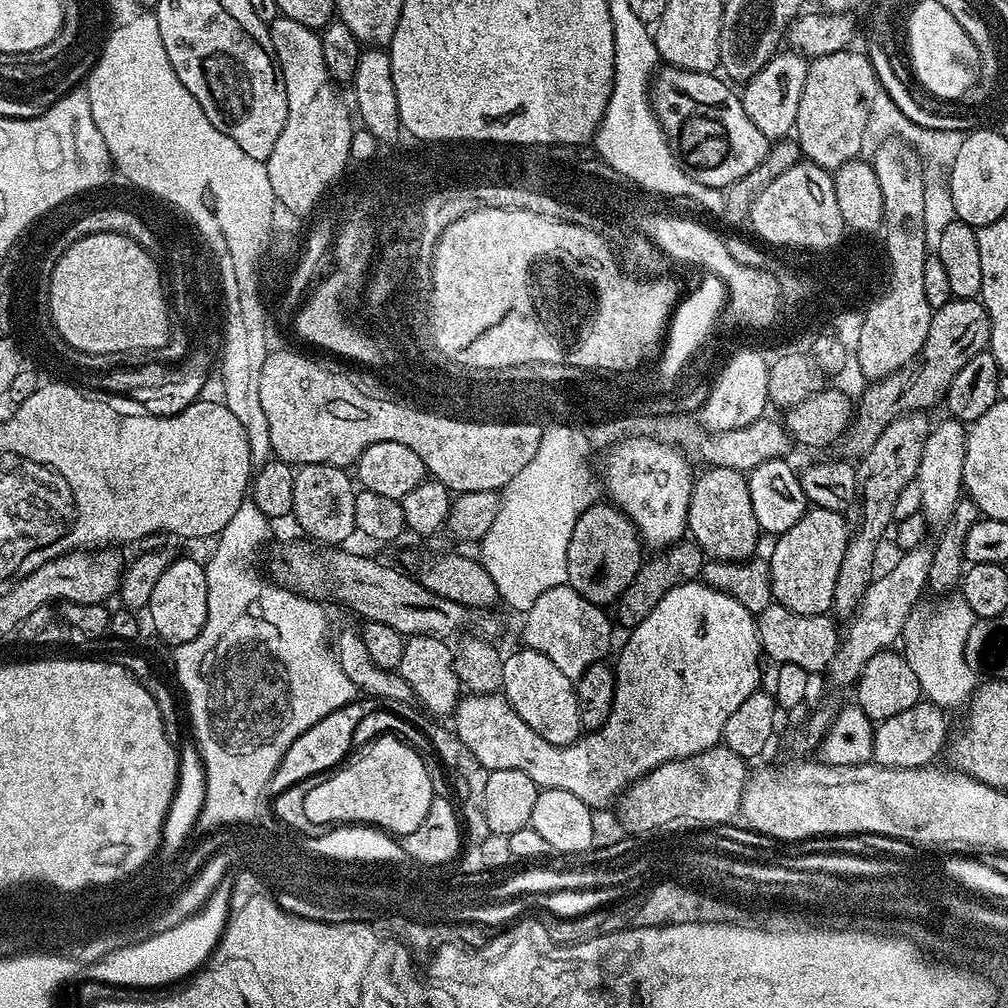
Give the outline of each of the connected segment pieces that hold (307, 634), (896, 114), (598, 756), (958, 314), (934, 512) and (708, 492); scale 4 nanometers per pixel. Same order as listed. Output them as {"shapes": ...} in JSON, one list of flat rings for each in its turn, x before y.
{"shapes":[[[245,502,238,506,234,518,230,518,230,522,226,522,226,526,220,531,219,537,215,541,217,544,216,549,212,552,212,557,204,564,206,586,208,587,206,590,206,626,202,626,198,638,185,644,175,645,174,648,174,652,176,652,176,680,180,683,185,698,188,699,188,712,192,715,192,732,196,735,194,744,200,749,200,761,204,764,204,773,206,774,206,798,200,811,199,827,201,829,216,828,218,822,224,822,226,818,249,816,252,812,252,803,258,799,258,794,262,792,262,786,274,774,274,770,282,762,290,745,302,733,310,730,310,726,314,726,314,722,326,718,326,714,330,714,342,706,351,704,357,695,355,686,350,682,350,678,346,678,342,666,338,666,336,661,336,653,328,636,328,616,324,613,325,605,309,600,308,597,301,596,299,592,293,592,292,589,285,588,279,582,273,582,271,579,269,579,270,581,263,580,252,569,250,560,255,558,256,551,267,542,268,527,270,527,268,517,262,514,262,510,258,510,256,504]],[[881,91,874,98,873,105,871,106,870,117,868,117,866,122,866,130,863,131,860,156,870,160,874,153,877,152,877,148,882,141,893,138,912,142,913,147,918,152,920,150,921,153,919,152,919,155,921,157,923,157,922,155,928,156,931,168,936,170,932,173,929,171,925,175,923,192,925,239,929,243,935,244,938,238,941,237,942,230,956,217,953,200,950,198,947,172,952,168,955,155,958,154,959,147,962,146,962,142,964,141,963,133,958,131,924,129,918,126,898,109,886,92]],[[703,582,674,586,674,590,670,590,666,594,666,598,662,598,662,602,658,602,658,606,654,606,654,610,650,610,650,614,646,614,644,621,637,628,631,629,627,636,628,641,625,642,620,657,614,660,614,671,616,673,614,702,602,727,585,731,580,739,575,740,572,744,553,746,550,742,546,742,546,738,542,738,542,734,534,734,534,730,530,730,530,726,526,726,526,722,522,722,522,718,518,718,514,706,510,706,510,702,504,695,500,692,491,692,490,694,478,694,477,696,471,694,461,695,454,713,456,736,462,738,462,742,466,742,466,746,470,746,474,758,478,758,478,762,482,762,482,766,488,769,489,772,494,770,522,770,522,774,534,778,537,788,566,790,570,794,575,794,578,798,582,798,582,802,586,802,589,808,599,810,599,808,606,807,612,799,613,803,623,793,624,789,633,784,635,780,641,780,650,770,654,770,671,760,686,758,707,748,717,747,721,743,724,734,726,718,730,718,730,714,734,714,734,710,738,710,738,706,742,706,742,702,746,702,746,698,750,698,750,694,754,694,761,687,760,660,762,661,762,653,760,639,756,633,756,616,750,610,746,610,742,603,736,601,730,594,723,593,722,590,714,589]],[[979,299,948,301,946,306,935,309,930,322,930,334,926,334,926,342,922,350,913,358,911,364,900,371,883,376,881,380,869,383,868,389,858,396,858,411,847,432,842,437,843,455,848,458,865,456,878,442,878,434,898,416,909,412,924,412,939,405,948,393,950,382,954,382,954,374,974,358,974,354,985,351,989,347,990,318,988,311]],[[943,418,929,429,926,446,923,447,922,461,919,463,919,474,914,483,922,493,920,514,925,525,935,530,945,529,949,525,953,510,963,495,965,442,967,429,958,420]],[[729,468,703,469,704,473,695,477,690,502,688,503,688,532,691,539,704,552,705,557,713,560,744,561,749,559,757,550,756,543,762,539,762,533,758,526,758,518,754,518,754,506,750,502,750,486,745,473]]]}

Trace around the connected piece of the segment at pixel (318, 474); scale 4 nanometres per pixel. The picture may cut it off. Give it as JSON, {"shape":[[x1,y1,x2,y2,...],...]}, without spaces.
{"shape":[[301,464,295,473,292,516,297,526,309,536,305,536,309,541,324,546,343,545,343,540,350,539,356,532,354,502,358,488,353,477,333,464]]}

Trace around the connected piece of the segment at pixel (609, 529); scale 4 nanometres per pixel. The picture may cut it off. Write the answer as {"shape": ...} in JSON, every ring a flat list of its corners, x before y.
{"shape":[[597,502,585,510,574,525,566,555,568,585,582,598,601,606,615,605,622,590,634,582,642,563,640,534,625,512,611,502]]}

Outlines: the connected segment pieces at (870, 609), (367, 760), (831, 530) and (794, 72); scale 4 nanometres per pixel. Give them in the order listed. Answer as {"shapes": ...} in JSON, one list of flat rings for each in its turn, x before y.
{"shapes":[[[925,542,916,547,905,549,894,566,881,577,875,577,868,585,863,602,853,615,853,622,845,631,839,649,828,663,826,678,834,686,855,685,866,662,874,654,887,651,901,639,905,622,917,604,923,590,927,589,934,548]],[[380,736,359,753,353,764,343,765,341,776,332,772,324,778,308,795,310,822,315,826,371,825,400,838,418,830,426,810,430,810,434,789,424,780,423,758,402,741,400,736]],[[812,506,790,530,779,533,772,556,767,557,773,601,786,606,786,610,794,610,794,614,822,616,831,613,834,582,838,582,849,531,845,513]],[[780,50,743,85,740,101,746,110,746,118,750,118,750,122,754,122,754,126,758,126,758,130,762,130,769,141,787,137,795,129,798,102,802,102,802,86,806,86,808,66,809,61,800,53]]]}

